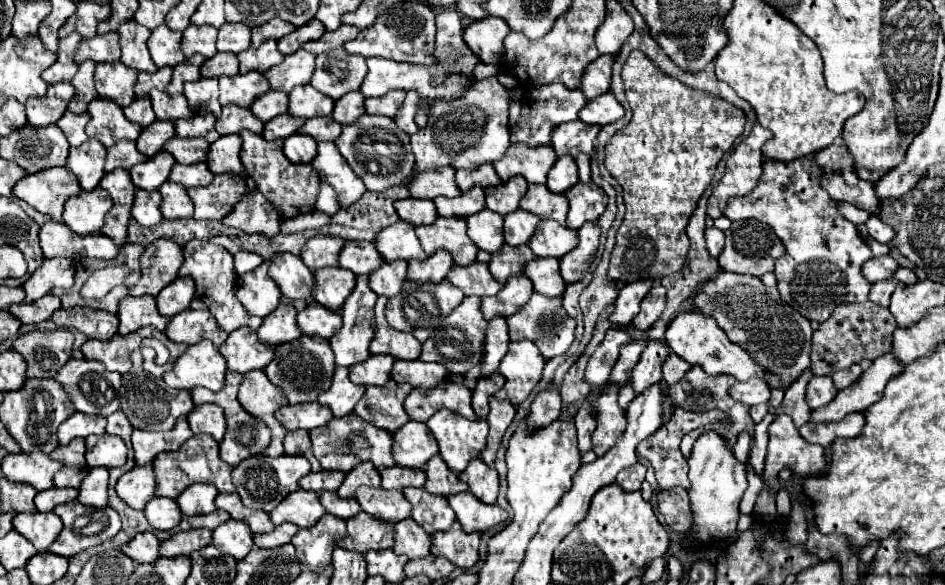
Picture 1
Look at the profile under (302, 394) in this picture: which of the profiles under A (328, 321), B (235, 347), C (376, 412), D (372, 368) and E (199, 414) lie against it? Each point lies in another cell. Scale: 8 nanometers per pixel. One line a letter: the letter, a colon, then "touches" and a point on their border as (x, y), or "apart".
A: touches (316, 336)
B: touches (272, 358)
C: apart
D: apart
E: apart

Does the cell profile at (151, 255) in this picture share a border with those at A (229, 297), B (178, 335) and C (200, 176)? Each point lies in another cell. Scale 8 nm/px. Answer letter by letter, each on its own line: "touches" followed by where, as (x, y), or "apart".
A: touches (182, 261)
B: apart
C: apart

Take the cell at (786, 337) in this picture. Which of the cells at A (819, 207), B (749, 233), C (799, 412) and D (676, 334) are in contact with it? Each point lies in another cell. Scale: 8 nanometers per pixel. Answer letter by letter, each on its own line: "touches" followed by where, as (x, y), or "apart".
A: touches (792, 306)
B: touches (741, 273)
C: touches (797, 378)
D: touches (735, 342)

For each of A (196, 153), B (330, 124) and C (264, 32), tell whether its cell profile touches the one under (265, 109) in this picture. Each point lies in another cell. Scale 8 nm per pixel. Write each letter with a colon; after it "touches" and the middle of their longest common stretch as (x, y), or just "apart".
A: apart
B: apart
C: apart

